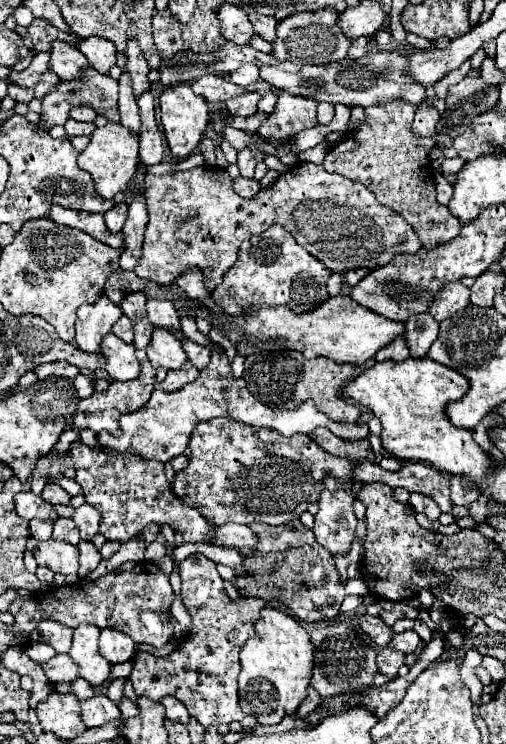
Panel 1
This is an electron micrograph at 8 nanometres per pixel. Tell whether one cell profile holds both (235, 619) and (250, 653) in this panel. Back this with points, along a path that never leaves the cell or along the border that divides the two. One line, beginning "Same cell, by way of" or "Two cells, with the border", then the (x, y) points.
Two cells, with the border (238, 678), (242, 670), (240, 661), (241, 648), (247, 643), (249, 638), (256, 635), (254, 625), (260, 618), (261, 610)

